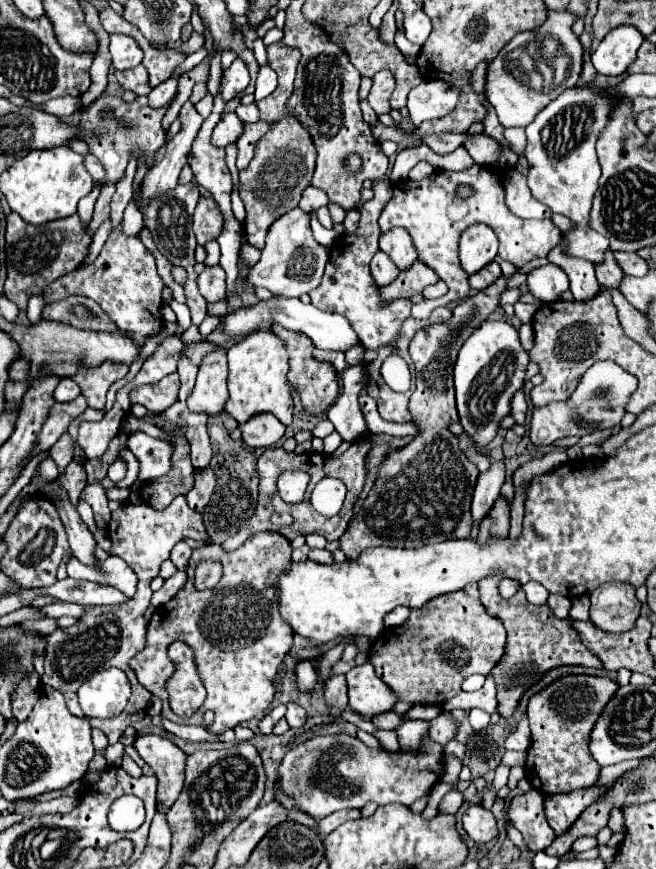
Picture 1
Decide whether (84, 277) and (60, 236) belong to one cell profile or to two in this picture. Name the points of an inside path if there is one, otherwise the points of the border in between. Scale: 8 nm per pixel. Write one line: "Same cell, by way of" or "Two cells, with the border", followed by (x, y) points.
Two cells, with the border (42, 294), (46, 285), (82, 266)

